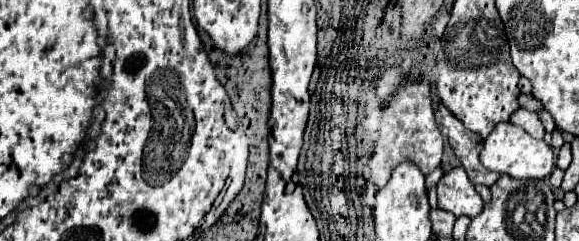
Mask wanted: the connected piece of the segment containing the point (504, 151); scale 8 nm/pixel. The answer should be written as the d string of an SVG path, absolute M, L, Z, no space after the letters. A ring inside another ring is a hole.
M507 121L507 123L499 123L485 139L481 149L481 163L491 171L505 173L517 179L545 179L551 175L555 167L555 155L551 145L547 145L543 139L535 139L523 127Z

